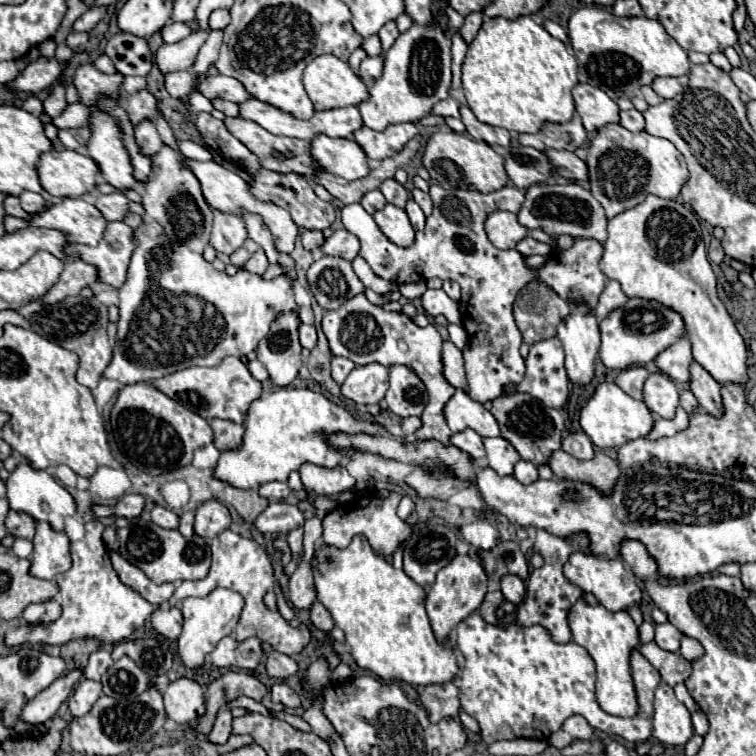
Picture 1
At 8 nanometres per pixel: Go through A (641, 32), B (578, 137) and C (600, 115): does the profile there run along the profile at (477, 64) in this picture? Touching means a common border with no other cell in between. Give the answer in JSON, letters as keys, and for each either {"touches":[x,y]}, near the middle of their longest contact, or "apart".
{"A":{"touches":[575,57]},"B":{"touches":[544,123]},"C":{"touches":[573,97]}}

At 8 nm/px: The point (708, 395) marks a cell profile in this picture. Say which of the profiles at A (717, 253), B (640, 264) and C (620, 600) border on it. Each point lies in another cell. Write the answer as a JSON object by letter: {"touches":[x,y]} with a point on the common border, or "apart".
{"A":"apart","B":{"touches":[708,373]},"C":"apart"}

